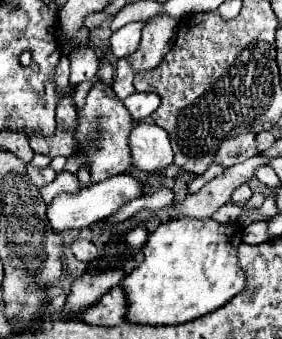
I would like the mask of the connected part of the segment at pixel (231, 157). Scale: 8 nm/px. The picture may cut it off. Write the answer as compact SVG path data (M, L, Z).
M241 134L237 138L223 140L221 146L219 146L219 150L217 150L217 156L213 158L213 164L221 164L225 168L241 164L247 158L251 158L251 156L257 154L255 146L257 146L255 144L255 134Z

